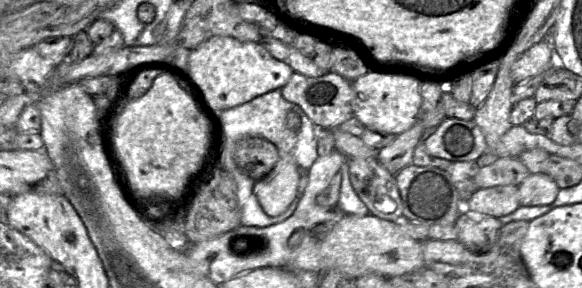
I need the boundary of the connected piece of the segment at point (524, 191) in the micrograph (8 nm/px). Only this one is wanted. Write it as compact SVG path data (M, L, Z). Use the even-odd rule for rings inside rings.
M530 173L519 185L520 206L549 205L559 192L556 182L545 173Z

